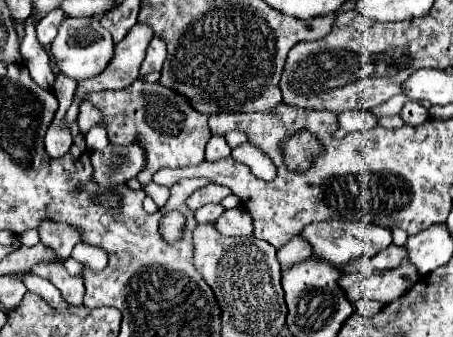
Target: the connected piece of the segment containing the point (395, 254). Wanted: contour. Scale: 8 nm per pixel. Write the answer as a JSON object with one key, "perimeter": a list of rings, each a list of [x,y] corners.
{"perimeter":[[[390,244],[390,248],[378,252],[376,256],[372,256],[368,260],[368,264],[374,270],[390,270],[390,268],[400,266],[402,262],[406,262],[406,252],[402,252],[402,248],[400,246],[394,246],[394,244]]]}

